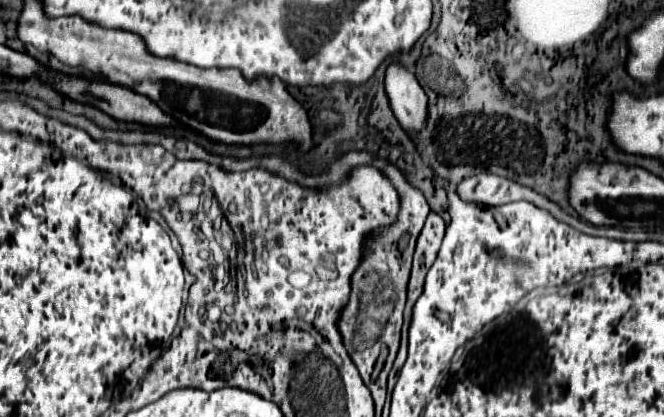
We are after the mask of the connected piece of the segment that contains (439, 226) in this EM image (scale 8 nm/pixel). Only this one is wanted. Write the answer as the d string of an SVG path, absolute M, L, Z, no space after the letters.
M436 212L428 214L428 220L418 236L418 244L416 244L416 252L414 252L414 262L412 262L412 276L410 276L410 284L408 284L408 302L406 302L406 326L410 322L412 316L412 306L416 302L416 298L422 294L422 286L424 286L424 276L426 270L432 266L438 246L442 242L442 236L445 234L445 223Z

